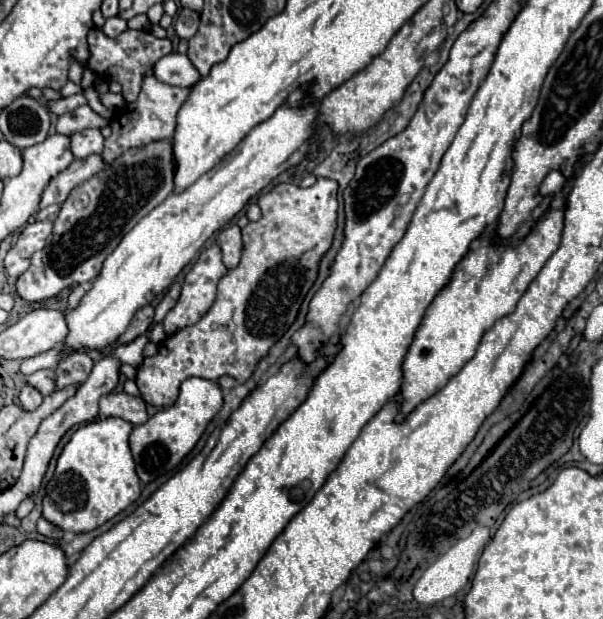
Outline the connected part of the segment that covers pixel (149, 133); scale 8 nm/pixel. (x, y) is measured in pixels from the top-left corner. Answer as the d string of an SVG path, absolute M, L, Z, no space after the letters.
M153 74L143 76L143 84L141 84L141 92L139 92L137 102L123 106L125 114L117 114L119 126L111 126L113 134L105 140L105 150L101 154L105 166L109 166L115 158L119 158L129 148L137 148L137 146L143 146L149 142L173 138L175 128L177 128L177 112L181 110L181 106L189 98L189 94L191 94L191 88L163 84Z

